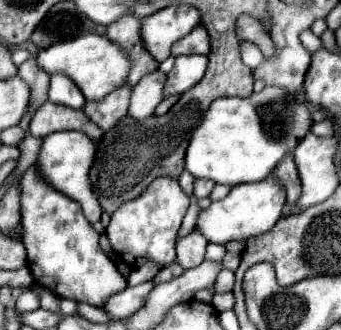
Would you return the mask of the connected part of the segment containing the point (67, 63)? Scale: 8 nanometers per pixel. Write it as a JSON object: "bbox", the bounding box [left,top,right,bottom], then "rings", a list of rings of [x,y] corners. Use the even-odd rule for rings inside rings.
{"bbox":[35,33,131,101],"rings":[[[87,33],[87,35],[81,35],[71,41],[59,41],[51,47],[39,51],[35,59],[37,59],[39,69],[43,69],[45,73],[49,73],[49,75],[65,73],[71,81],[75,81],[75,85],[81,89],[81,93],[85,95],[87,101],[99,101],[107,93],[115,91],[117,85],[127,81],[129,67],[131,67],[131,61],[127,61],[127,53],[123,53],[119,49],[119,45],[107,41],[107,37],[103,37],[103,35],[95,35],[95,33]]]}

